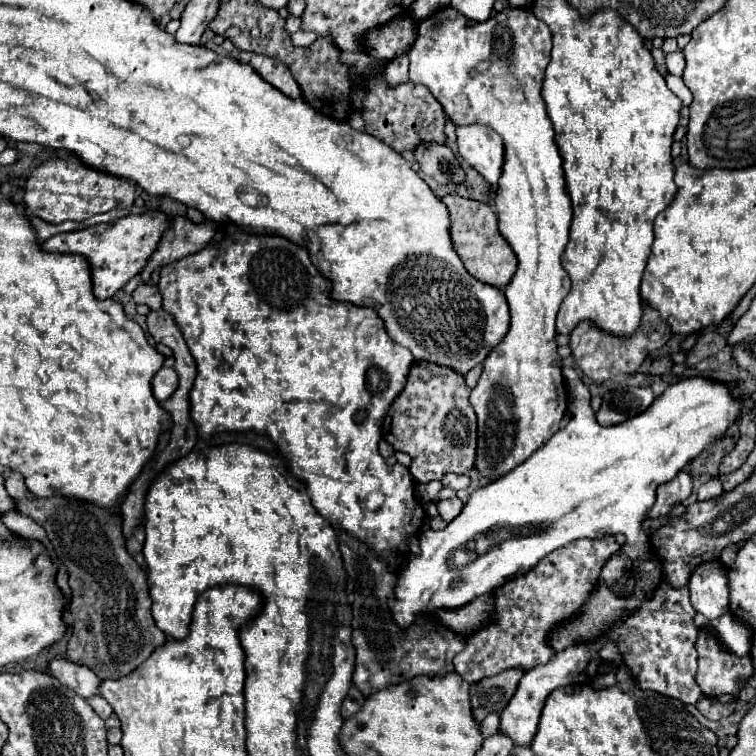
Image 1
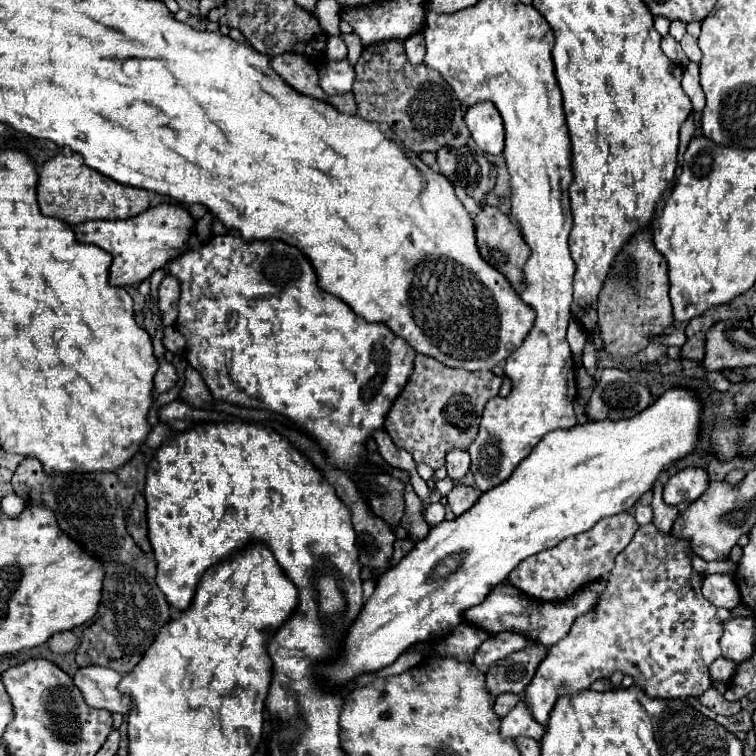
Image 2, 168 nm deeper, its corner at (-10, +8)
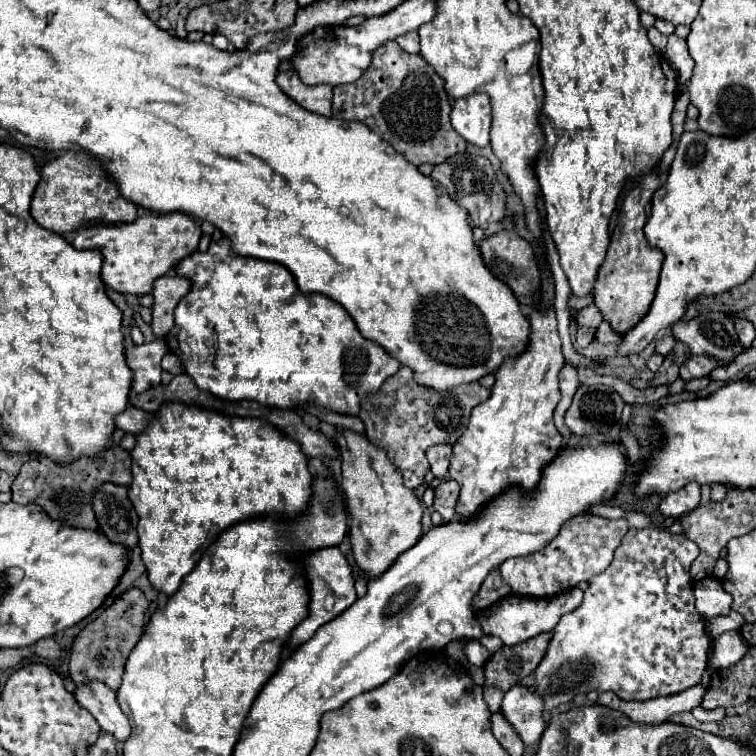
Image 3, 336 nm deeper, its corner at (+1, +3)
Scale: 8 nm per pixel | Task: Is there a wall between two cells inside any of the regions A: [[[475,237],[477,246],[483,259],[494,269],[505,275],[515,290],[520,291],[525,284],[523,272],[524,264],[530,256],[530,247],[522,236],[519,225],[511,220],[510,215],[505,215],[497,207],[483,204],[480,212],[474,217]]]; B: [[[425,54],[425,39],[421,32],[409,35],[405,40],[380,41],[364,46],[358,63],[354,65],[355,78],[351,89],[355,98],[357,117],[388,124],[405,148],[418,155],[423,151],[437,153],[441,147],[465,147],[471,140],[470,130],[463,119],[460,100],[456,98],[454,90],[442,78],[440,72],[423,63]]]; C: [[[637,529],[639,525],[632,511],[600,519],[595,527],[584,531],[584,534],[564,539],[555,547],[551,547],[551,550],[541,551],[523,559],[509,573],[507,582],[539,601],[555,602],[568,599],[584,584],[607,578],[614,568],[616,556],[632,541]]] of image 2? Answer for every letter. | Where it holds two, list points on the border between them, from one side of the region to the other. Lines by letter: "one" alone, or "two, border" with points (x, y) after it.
A: one
B: two, border (405, 40), (403, 47), (406, 57), (412, 63), (422, 62)
C: one

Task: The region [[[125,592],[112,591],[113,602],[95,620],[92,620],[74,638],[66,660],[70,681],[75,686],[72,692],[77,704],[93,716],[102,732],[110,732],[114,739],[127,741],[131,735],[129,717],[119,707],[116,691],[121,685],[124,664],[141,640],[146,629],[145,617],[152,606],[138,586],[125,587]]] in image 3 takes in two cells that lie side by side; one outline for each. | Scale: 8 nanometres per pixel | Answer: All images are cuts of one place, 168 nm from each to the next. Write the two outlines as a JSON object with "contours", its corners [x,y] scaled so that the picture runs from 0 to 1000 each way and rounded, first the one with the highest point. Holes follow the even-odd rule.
{"contours":[[[[183,775],[165,776],[165,783],[153,778],[148,782],[149,796],[126,820],[122,820],[98,844],[87,873],[91,881],[93,901],[99,906],[131,899],[147,913],[155,914],[161,902],[164,878],[187,847],[193,832],[192,816],[201,802]]],[[[123,899],[101,906],[95,918],[102,931],[123,947],[135,968],[146,968],[156,980],[171,978],[173,958],[157,935],[153,914],[131,899]]]]}

